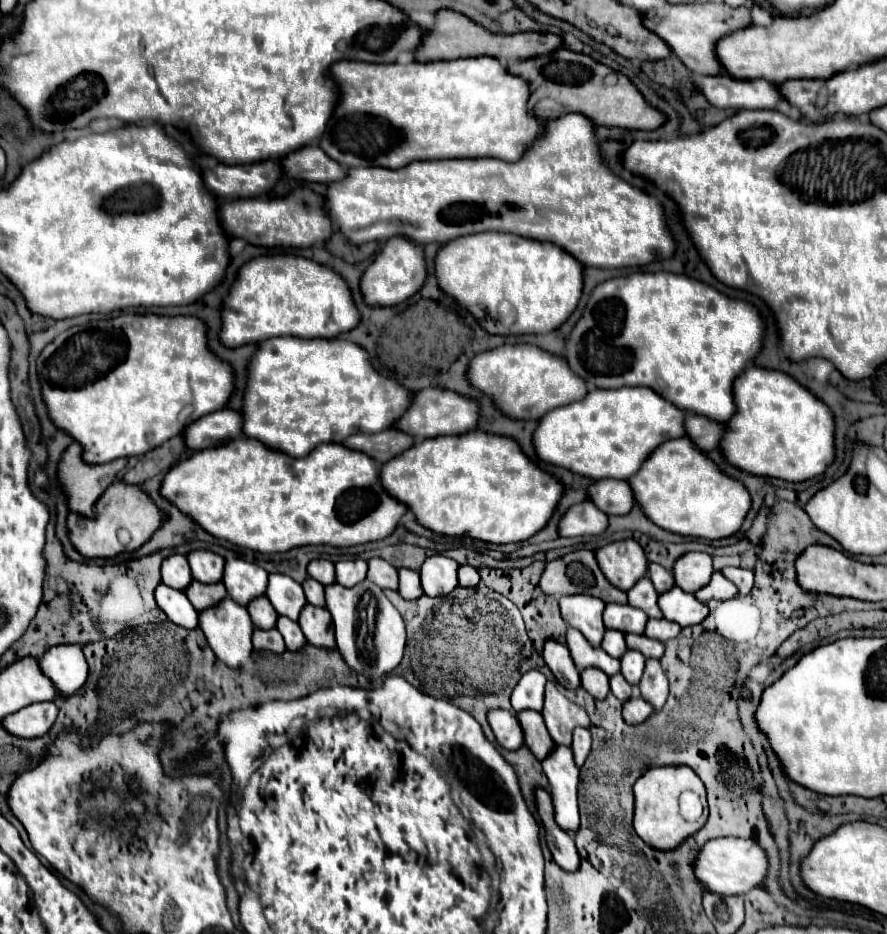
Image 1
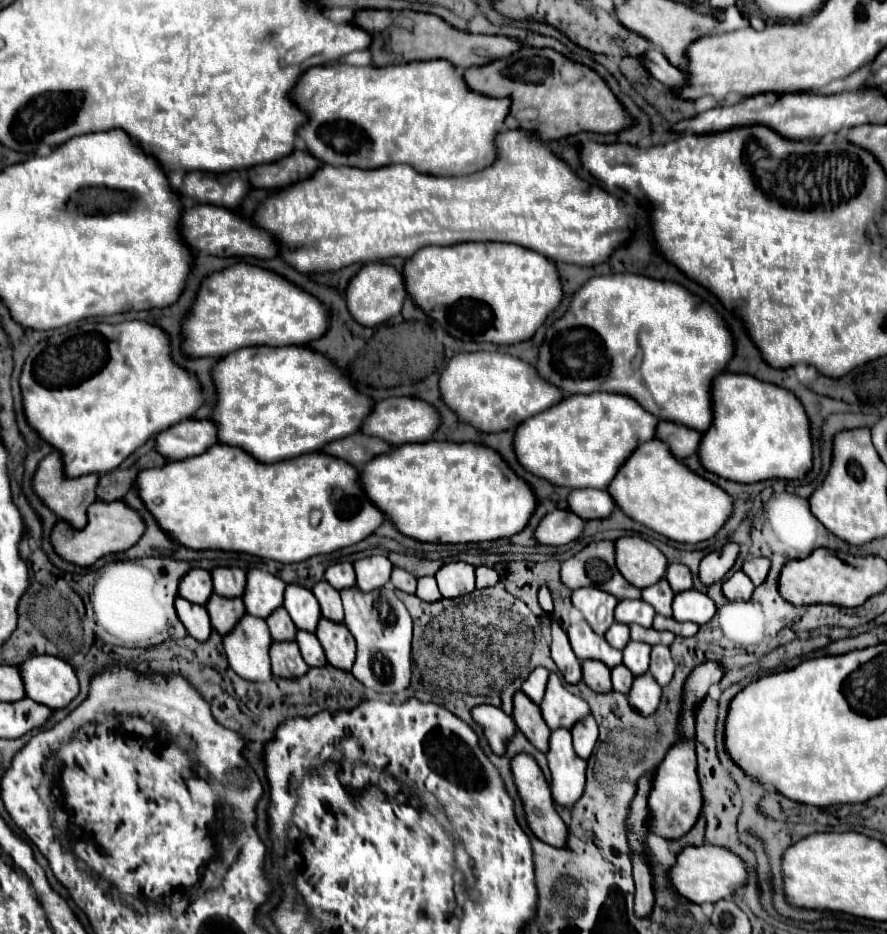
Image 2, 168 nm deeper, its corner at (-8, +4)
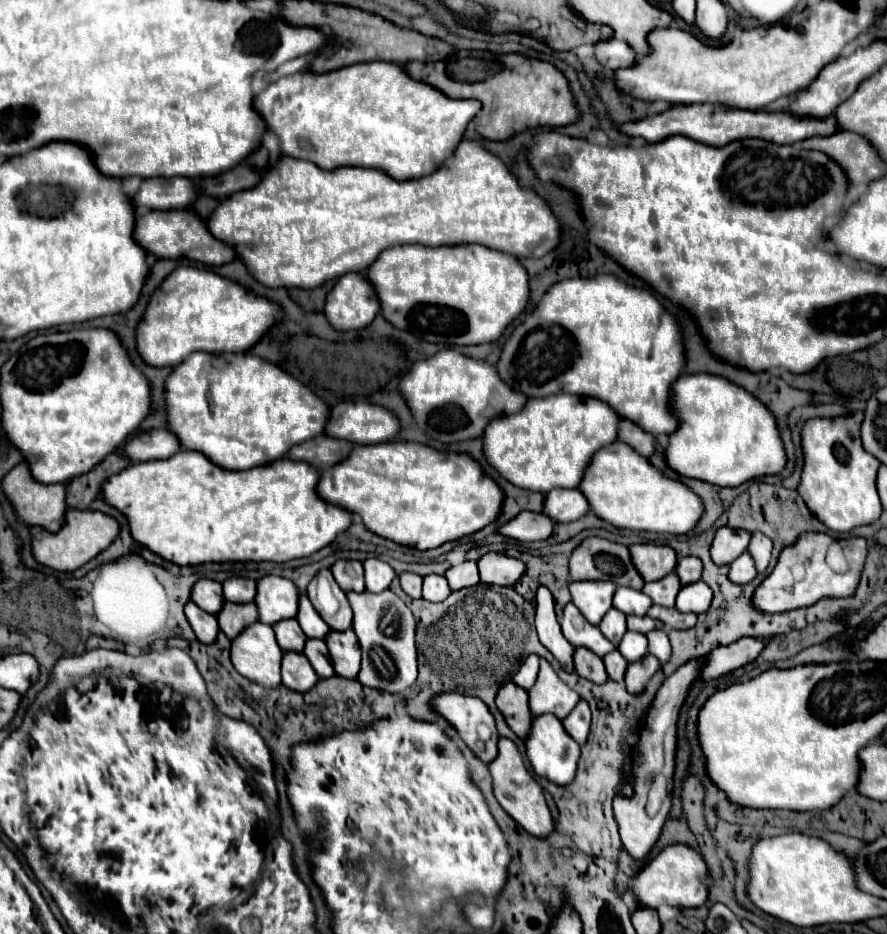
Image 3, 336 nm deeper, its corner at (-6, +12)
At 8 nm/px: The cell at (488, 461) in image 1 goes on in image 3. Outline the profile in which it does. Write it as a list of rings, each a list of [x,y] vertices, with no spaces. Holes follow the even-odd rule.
[[[403,440],[373,446],[353,446],[351,454],[339,462],[339,466],[321,472],[317,492],[321,500],[341,506],[359,516],[369,532],[417,550],[439,548],[445,542],[459,540],[485,528],[501,514],[503,506],[501,488],[483,474],[481,466],[471,456],[437,452],[429,446]]]

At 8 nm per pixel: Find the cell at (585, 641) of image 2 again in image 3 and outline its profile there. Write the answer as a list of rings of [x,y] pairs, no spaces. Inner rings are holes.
[[[571,602],[563,610],[561,628],[563,628],[563,636],[575,648],[585,646],[585,648],[593,650],[597,656],[605,656],[607,652],[615,650],[615,646],[611,642],[607,642],[607,638],[603,638],[601,630],[597,626],[593,626],[591,622],[587,622],[587,618],[583,618],[583,614]]]

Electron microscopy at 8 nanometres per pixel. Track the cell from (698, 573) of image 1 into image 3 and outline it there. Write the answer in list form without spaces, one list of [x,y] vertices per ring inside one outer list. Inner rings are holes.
[[[719,528],[713,546],[711,546],[711,558],[715,564],[731,564],[737,556],[741,556],[751,540],[749,530],[733,530],[733,528]]]

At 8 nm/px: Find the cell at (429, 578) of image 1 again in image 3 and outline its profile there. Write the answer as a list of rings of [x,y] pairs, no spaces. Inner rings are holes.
[[[463,562],[459,566],[453,566],[445,574],[449,588],[451,590],[461,590],[467,586],[475,586],[479,582],[479,572],[477,572],[477,562]]]

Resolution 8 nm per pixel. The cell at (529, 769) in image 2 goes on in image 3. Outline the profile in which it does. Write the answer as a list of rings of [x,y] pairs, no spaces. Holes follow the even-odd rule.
[[[499,738],[497,746],[499,746],[499,754],[493,762],[489,762],[489,772],[491,772],[491,778],[493,778],[493,792],[495,792],[497,802],[529,834],[533,834],[533,836],[551,834],[553,832],[553,820],[551,820],[551,812],[547,808],[547,802],[543,798],[543,788],[527,772],[517,746],[509,738]]]

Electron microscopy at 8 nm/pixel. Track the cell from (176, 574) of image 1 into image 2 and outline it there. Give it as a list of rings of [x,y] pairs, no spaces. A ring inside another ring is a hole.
[[[191,568],[179,582],[179,594],[195,604],[205,604],[213,594],[211,574],[203,568]]]

